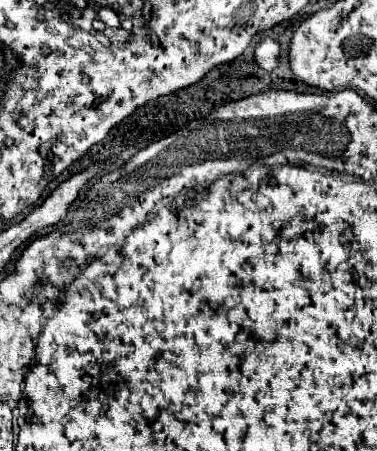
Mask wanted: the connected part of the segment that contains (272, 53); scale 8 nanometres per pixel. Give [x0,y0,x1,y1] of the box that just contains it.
[255,38,279,72]

